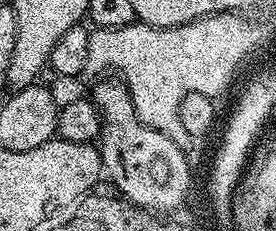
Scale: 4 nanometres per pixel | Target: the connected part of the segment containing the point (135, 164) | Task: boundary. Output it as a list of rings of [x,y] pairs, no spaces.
[[[101,78],[91,93],[93,105],[101,115],[101,135],[99,137],[99,151],[101,166],[106,177],[113,179],[112,187],[129,203],[149,214],[158,212],[176,213],[185,204],[189,196],[189,164],[185,161],[186,149],[175,146],[171,138],[159,134],[159,130],[149,128],[141,123],[135,114],[135,106],[131,102],[131,94],[127,90],[125,81],[120,78]]]

